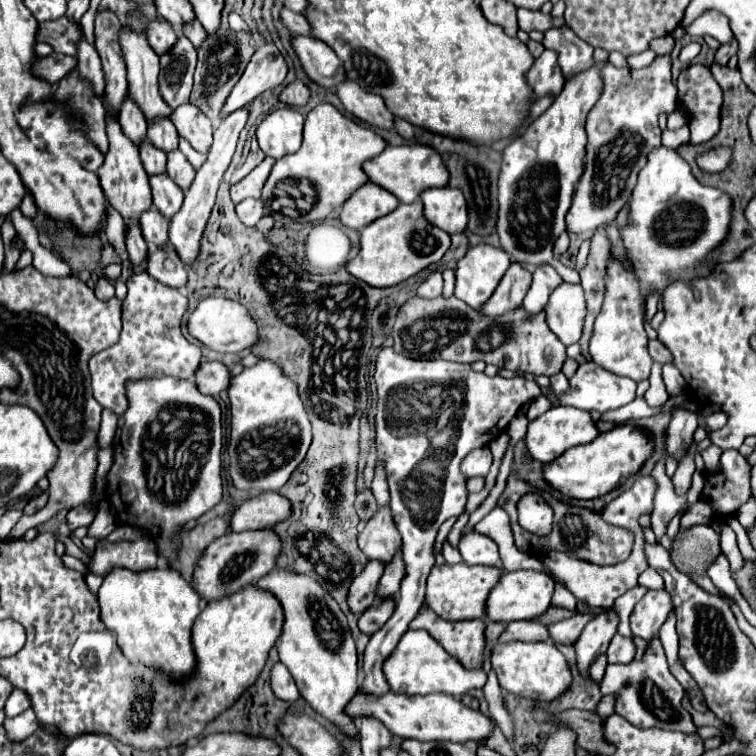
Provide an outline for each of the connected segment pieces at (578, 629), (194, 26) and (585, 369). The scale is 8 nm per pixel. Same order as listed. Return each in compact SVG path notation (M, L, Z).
M581 614L577 618L567 618L561 622L553 622L547 626L549 638L553 644L563 644L563 646L573 646L577 638L581 636L585 624L593 618L595 614Z
M197 20L191 22L191 24L185 24L185 26L183 26L183 34L191 40L191 44L193 44L195 48L199 48L199 46L203 44L205 36L207 36L205 28L201 28L201 24L199 24Z
M595 362L581 364L569 382L571 390L561 396L559 402L581 410L609 412L635 398L635 380L607 372Z

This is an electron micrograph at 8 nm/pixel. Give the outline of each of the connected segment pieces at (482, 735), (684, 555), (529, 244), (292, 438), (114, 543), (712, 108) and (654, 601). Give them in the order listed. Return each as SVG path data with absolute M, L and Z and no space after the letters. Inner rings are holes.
M361 692L349 702L347 714L353 718L375 716L381 720L391 734L415 740L451 740L451 742L483 742L489 740L495 722L487 718L481 710L473 710L461 704L449 694L429 694L429 696L401 696L387 692L385 696L363 696Z
M699 524L683 534L677 534L671 560L683 574L705 574L707 566L719 552L719 536L711 526Z
M595 48L593 53L593 68L569 76L565 80L563 92L555 98L549 110L545 110L527 130L525 134L511 142L503 150L503 166L499 176L499 220L497 220L497 234L501 238L503 250L519 264L545 264L553 260L553 244L559 238L559 234L565 230L565 214L571 206L571 198L575 192L575 182L583 174L583 156L585 156L585 118L589 110L595 106L595 102L601 96L603 80L601 80L601 64L609 62L609 54L602 48Z
M261 360L231 380L229 402L231 438L227 442L227 452L231 456L229 476L233 486L251 492L279 490L305 458L313 438L297 384L289 380L277 364Z
M119 526L97 544L89 560L89 572L95 576L105 576L113 572L113 568L145 572L155 568L157 564L159 556L153 540L139 528Z
M701 64L689 66L677 80L679 102L691 114L693 146L709 142L720 129L723 91L713 78L710 68Z
M649 590L631 614L633 634L647 640L653 638L659 632L659 626L665 622L669 610L671 610L671 596L665 590L661 592ZM637 622L641 624L641 630L637 630Z

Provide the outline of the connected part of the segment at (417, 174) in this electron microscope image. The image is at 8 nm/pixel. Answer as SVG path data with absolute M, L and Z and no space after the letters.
M389 144L379 156L365 160L363 170L365 170L369 182L389 190L403 204L417 200L425 188L445 186L449 180L449 174L447 174L447 168L445 168L441 156L437 156L437 152L433 148L423 146L423 144L403 144L403 146Z

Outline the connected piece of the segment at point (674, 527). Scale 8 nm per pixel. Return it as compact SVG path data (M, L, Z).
M684 504L683 508L681 508L681 510L677 513L677 515L673 517L668 523L666 534L668 537L671 537L671 541L673 541L675 535L679 531L680 520L687 510L688 510L688 505Z

